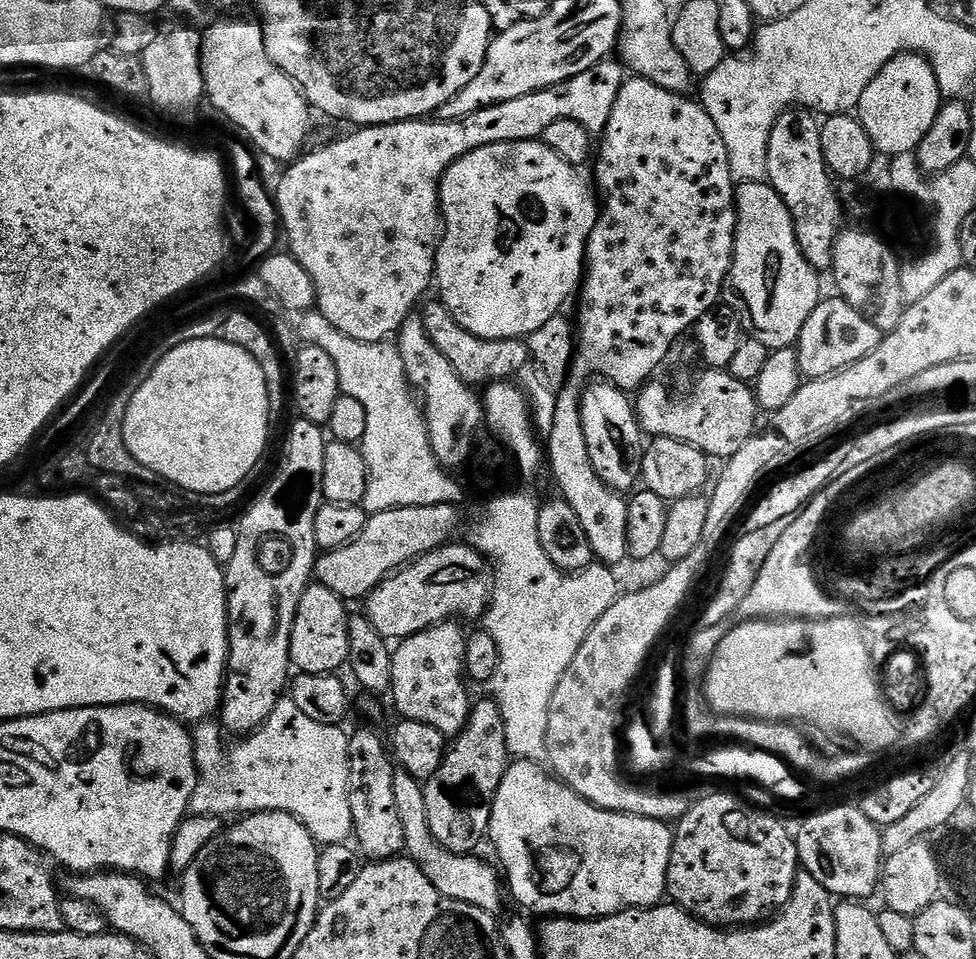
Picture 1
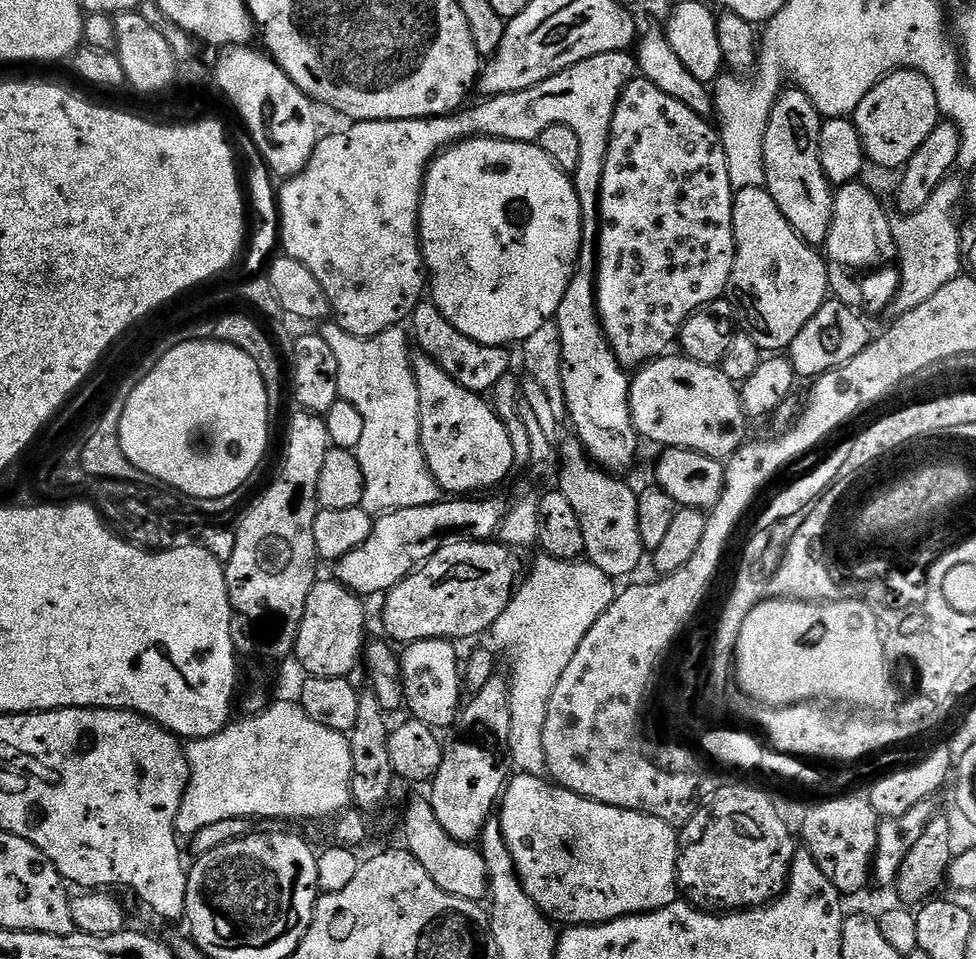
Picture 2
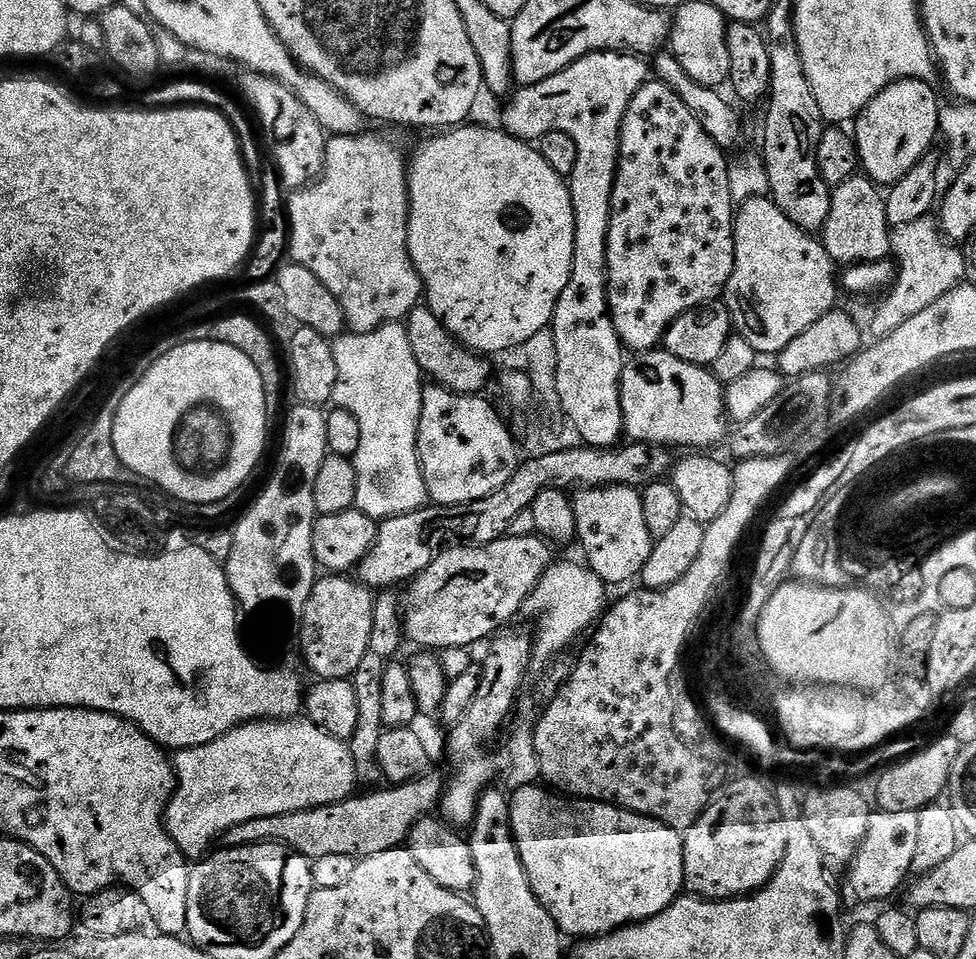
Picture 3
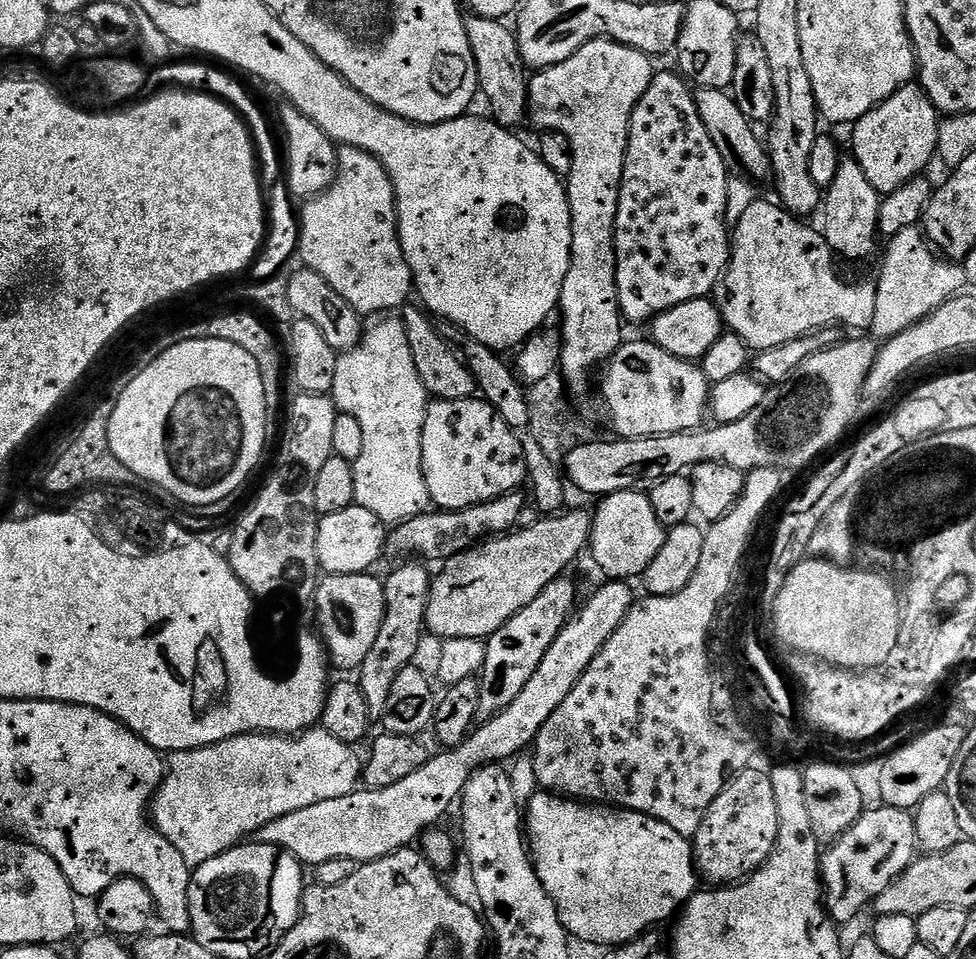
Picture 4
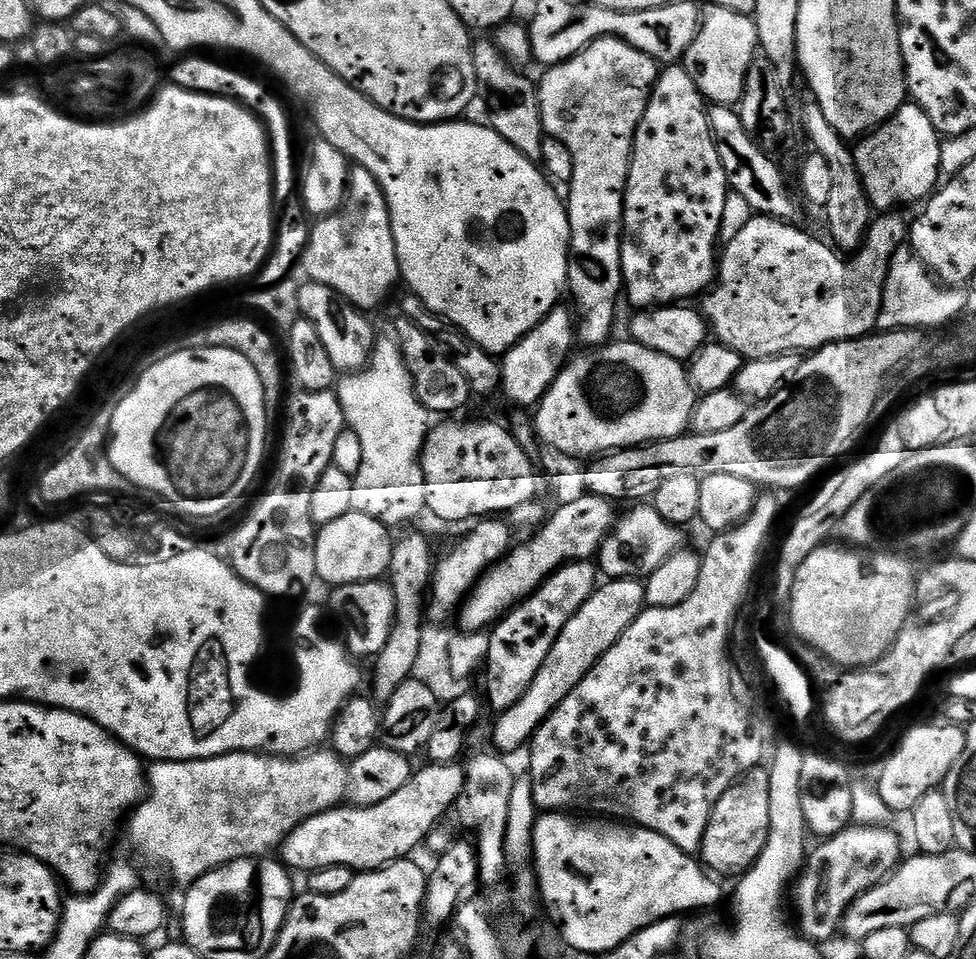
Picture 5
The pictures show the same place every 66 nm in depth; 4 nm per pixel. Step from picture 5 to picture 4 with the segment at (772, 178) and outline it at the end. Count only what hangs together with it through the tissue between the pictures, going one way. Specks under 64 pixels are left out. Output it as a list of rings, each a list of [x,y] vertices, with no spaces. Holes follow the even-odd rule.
[[[696,88],[694,92],[698,114],[710,134],[714,138],[714,146],[718,146],[718,154],[722,154],[722,162],[726,162],[729,173],[753,182],[768,180],[770,165],[765,145],[756,137],[753,121],[739,109],[739,104],[731,91],[722,88]]]

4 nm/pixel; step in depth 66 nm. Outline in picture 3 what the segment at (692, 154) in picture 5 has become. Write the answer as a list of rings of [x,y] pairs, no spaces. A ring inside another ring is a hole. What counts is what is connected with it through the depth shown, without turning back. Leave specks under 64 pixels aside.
[[[655,78],[645,80],[638,94],[630,98],[630,106],[622,118],[620,157],[612,191],[612,217],[608,235],[608,305],[612,311],[612,321],[621,340],[624,341],[625,349],[633,353],[639,354],[659,349],[670,326],[679,316],[686,314],[686,310],[723,297],[724,287],[728,285],[736,257],[734,205],[730,198],[730,178],[728,177],[730,160],[729,157],[724,156],[727,156],[725,149],[718,147],[716,140],[710,138],[710,134],[706,134],[702,122],[698,122],[698,118],[690,114],[690,106],[686,106],[686,102],[682,102],[682,98],[678,98],[678,94],[674,94],[674,90],[670,90],[670,86],[666,86],[661,80]]]

